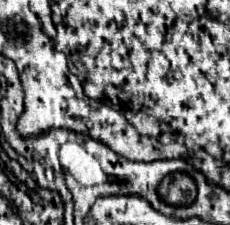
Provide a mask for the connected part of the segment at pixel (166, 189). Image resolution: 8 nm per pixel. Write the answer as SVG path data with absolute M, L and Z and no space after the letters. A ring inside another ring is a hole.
M172 172L162 180L158 194L168 204L192 204L196 198L196 182L184 172Z

